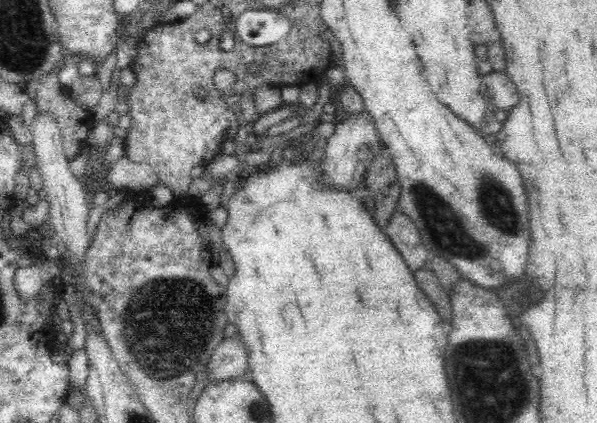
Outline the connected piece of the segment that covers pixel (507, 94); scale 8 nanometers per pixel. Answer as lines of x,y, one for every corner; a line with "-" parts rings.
493,70
483,76
484,94
491,103
492,108
509,111
513,106
519,103
519,93
511,78
506,72

